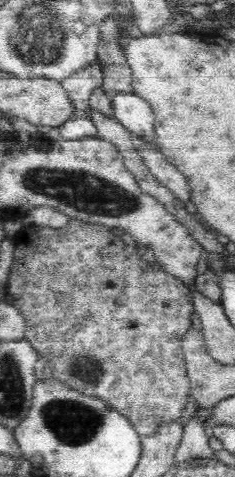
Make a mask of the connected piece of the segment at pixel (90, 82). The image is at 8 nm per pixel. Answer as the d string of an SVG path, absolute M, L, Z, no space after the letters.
M99 61L79 69L62 81L62 86L67 90L71 103L77 111L88 111L89 101L93 89L103 83L103 72Z

